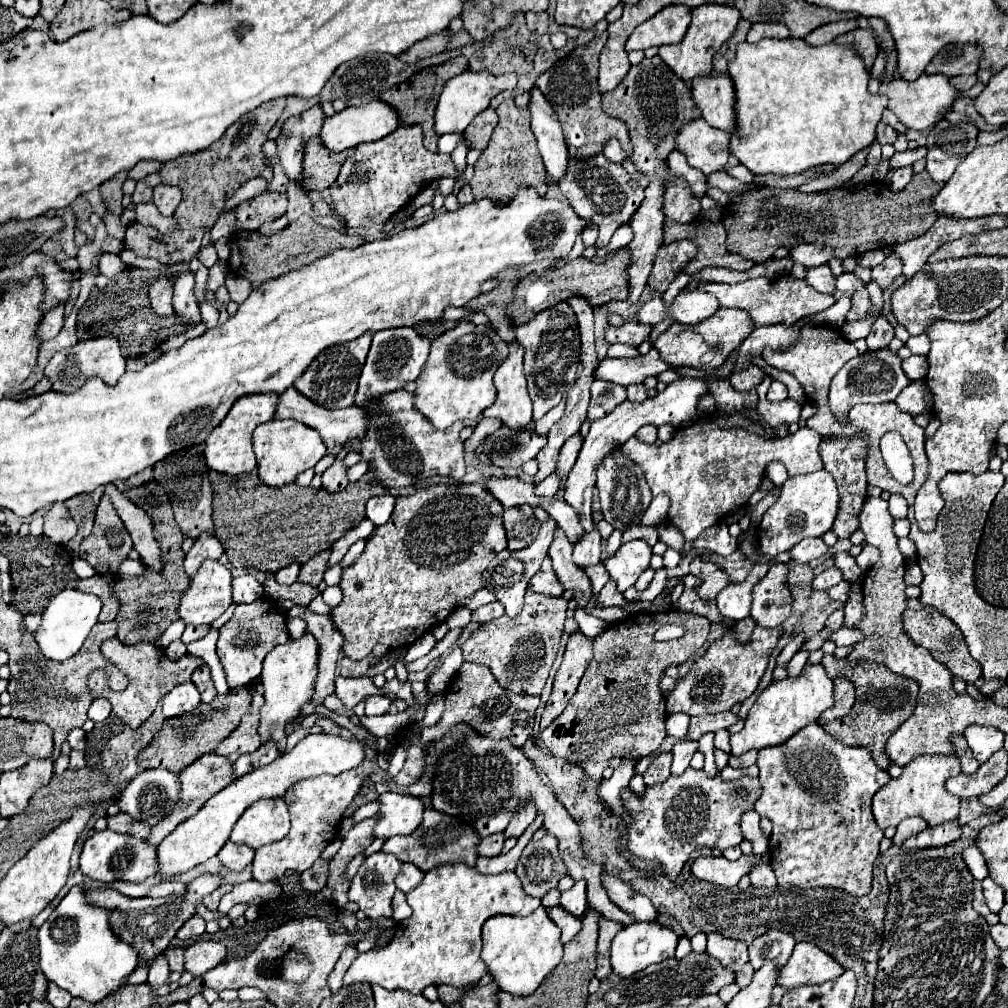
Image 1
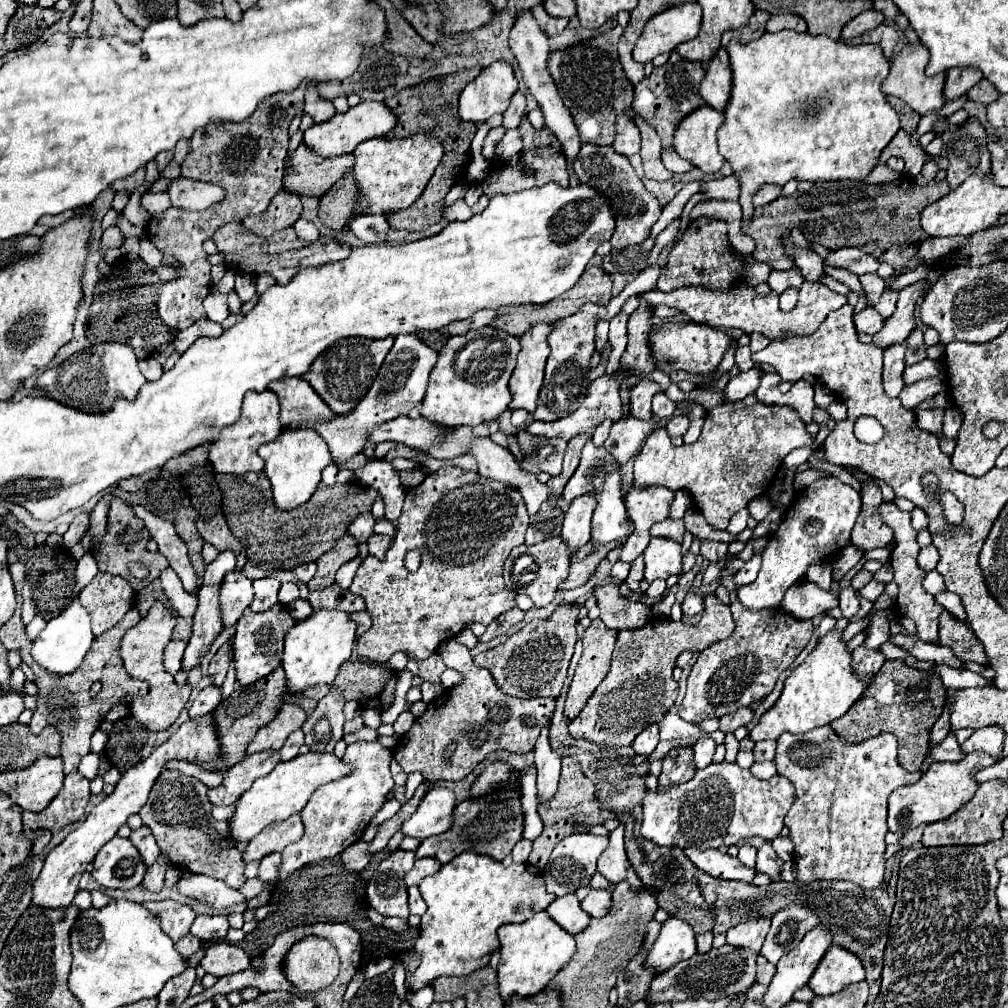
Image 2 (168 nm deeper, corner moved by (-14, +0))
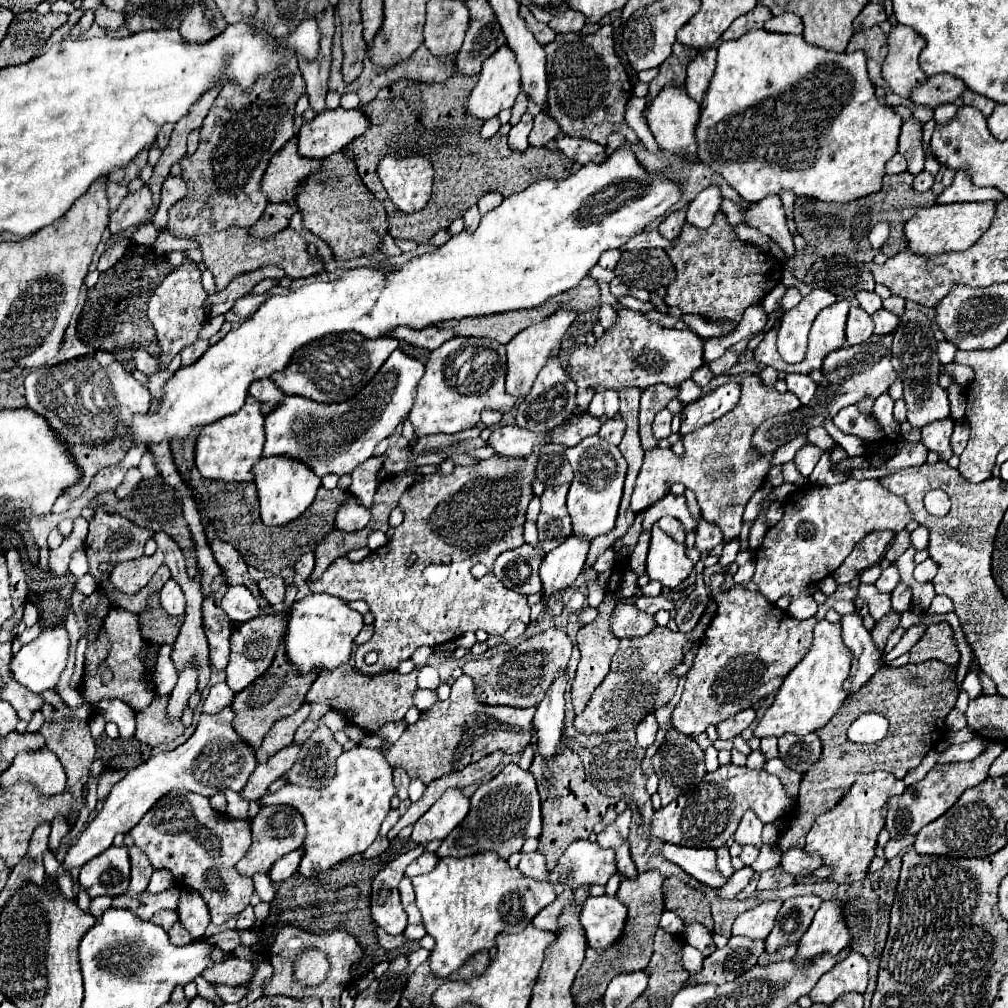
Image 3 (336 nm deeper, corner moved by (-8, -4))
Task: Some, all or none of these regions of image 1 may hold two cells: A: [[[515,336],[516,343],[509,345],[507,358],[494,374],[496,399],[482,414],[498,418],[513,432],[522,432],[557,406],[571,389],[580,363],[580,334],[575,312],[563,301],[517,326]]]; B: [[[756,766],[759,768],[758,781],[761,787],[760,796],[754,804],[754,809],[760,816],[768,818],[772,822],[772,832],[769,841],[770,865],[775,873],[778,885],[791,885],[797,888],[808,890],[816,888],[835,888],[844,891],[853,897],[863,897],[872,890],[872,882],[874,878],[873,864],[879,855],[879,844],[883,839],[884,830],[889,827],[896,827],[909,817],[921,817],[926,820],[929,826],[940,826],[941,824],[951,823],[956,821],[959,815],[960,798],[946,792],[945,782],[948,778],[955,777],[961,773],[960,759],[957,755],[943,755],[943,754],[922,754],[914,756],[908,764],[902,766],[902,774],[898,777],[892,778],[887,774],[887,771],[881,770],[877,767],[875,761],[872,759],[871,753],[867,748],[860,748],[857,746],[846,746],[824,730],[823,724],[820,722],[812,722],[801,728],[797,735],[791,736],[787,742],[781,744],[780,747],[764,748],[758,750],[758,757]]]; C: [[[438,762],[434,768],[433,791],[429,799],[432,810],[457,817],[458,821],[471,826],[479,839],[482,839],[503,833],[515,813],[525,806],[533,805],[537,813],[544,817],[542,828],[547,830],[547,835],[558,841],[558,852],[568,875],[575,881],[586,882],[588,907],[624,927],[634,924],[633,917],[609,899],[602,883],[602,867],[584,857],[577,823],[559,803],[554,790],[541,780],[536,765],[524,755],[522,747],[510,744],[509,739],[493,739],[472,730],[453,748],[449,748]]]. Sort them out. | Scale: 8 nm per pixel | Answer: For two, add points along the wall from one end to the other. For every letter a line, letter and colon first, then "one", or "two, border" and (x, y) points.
A: two, border (516, 343), (523, 348), (523, 372), (531, 401), (531, 417), (533, 421)
B: two, border (892, 779), (885, 783), (871, 798), (872, 815), (876, 823), (883, 830)
C: one

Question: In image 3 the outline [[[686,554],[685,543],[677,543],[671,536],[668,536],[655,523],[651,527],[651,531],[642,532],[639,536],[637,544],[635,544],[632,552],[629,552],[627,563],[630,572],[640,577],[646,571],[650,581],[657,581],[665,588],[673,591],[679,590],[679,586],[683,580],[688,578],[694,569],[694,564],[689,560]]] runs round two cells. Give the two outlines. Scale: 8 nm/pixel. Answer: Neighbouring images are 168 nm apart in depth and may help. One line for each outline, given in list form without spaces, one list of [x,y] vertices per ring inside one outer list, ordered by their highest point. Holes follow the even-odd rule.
[[[656,523],[651,527],[650,544],[646,556],[646,573],[650,581],[657,581],[657,583],[673,591],[679,590],[678,588],[682,584],[681,582],[688,578],[694,569],[694,564],[689,559],[686,554],[685,543],[675,542]]]
[[[650,531],[642,532],[632,552],[629,552],[627,563],[630,572],[640,577],[646,571],[646,556],[650,544]]]

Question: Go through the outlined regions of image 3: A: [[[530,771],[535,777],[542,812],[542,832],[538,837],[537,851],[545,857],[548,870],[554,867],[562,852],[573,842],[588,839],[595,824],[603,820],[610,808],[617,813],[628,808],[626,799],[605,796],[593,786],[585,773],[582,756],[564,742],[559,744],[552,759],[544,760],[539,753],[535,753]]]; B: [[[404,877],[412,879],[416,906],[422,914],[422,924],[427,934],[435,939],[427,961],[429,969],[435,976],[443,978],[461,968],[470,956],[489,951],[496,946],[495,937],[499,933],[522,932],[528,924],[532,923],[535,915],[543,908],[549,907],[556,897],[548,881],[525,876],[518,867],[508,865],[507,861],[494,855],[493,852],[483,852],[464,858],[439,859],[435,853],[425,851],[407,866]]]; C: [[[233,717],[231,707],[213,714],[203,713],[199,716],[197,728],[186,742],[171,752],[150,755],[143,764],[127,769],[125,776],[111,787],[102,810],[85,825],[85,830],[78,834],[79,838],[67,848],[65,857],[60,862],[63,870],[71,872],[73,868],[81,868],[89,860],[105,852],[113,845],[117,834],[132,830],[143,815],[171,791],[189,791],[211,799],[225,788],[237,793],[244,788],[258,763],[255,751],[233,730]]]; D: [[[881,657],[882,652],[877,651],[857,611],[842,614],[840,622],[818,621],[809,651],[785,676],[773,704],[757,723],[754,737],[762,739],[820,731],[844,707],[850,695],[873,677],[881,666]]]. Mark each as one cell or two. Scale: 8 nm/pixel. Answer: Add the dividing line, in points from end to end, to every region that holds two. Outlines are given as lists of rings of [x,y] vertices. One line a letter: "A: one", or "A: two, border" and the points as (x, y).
A: one
B: two, border (440, 859), (430, 871), (416, 875), (412, 879)
C: one
D: two, border (840, 622), (841, 639), (852, 655), (849, 674), (843, 683), (843, 686), (850, 694)

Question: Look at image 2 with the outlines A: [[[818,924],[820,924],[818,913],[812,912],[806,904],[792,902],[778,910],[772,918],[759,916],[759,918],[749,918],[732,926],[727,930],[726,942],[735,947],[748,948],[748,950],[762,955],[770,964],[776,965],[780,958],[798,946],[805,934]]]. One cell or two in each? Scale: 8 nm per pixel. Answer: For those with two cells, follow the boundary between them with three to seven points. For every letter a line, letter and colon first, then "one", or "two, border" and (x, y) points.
A: two, border (771, 918), (770, 926), (759, 953)

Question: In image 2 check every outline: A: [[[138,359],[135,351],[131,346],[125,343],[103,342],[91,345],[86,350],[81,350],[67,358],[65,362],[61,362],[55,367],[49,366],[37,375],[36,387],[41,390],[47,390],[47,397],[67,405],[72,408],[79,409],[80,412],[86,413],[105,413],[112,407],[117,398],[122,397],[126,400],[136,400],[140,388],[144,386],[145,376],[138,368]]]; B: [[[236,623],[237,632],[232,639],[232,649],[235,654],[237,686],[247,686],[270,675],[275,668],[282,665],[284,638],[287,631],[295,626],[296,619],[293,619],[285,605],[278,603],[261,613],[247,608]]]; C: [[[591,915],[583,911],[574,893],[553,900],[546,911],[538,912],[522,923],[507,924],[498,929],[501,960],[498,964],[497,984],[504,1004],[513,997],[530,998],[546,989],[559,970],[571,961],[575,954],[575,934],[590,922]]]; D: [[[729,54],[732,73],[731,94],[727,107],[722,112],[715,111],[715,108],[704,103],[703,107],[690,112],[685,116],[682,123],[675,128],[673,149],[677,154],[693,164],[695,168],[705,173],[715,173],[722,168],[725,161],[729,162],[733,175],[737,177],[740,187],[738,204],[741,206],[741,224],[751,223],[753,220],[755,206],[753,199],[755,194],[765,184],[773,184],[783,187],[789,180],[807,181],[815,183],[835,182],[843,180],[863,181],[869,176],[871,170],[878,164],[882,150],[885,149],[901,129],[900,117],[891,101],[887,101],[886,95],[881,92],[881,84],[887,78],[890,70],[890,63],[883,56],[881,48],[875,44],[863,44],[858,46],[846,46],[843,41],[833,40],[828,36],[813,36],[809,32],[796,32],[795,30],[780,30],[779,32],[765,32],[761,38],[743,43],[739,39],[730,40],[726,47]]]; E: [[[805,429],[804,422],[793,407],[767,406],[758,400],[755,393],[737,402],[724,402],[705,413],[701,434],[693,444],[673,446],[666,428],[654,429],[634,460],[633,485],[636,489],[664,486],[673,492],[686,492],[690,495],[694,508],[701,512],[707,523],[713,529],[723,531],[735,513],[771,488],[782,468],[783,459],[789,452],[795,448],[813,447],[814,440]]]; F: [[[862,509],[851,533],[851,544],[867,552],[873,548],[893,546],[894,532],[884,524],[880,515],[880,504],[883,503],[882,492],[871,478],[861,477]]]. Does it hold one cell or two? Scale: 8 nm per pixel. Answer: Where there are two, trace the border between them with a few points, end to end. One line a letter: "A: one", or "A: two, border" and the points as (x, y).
A: one
B: one
C: two, border (546, 910), (546, 913), (553, 920), (573, 935)
D: two, border (723, 113), (722, 122), (716, 132), (716, 139), (717, 149), (726, 160)
E: one
F: one

